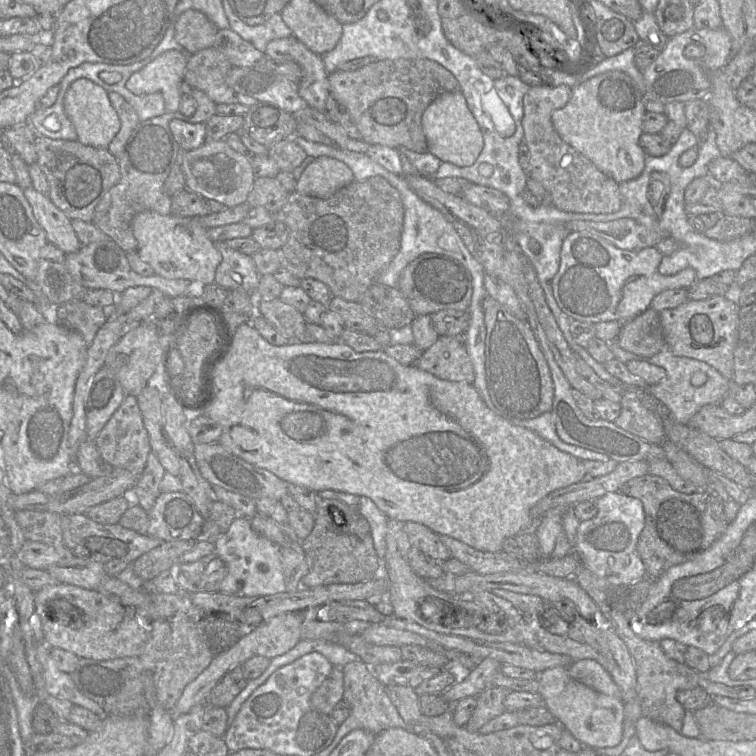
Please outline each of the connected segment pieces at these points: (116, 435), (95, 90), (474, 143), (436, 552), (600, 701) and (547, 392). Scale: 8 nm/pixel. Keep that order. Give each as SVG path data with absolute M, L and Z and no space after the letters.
M125 395L122 404L113 413L94 442L104 461L113 467L126 469L139 476L142 474L151 446L136 396Z
M79 78L68 88L63 107L66 116L75 128L80 143L108 149L110 142L120 130L120 119L104 88L89 79Z
M461 91L446 92L438 96L424 111L422 127L428 151L442 162L468 167L475 163L483 150L482 131Z
M416 522L404 523L413 548L416 548L439 562L452 558L450 550L441 541L440 536L423 524Z
M552 667L538 673L538 694L543 705L557 723L567 729L582 745L608 748L618 745L622 739L624 716L623 701L599 693L571 678L567 667Z
M487 295L482 303L485 337L486 391L495 411L508 421L530 420L552 410L554 385L550 368L527 320L514 316Z

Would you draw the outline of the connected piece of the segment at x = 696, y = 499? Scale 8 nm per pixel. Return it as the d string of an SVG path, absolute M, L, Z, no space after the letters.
M649 473L625 482L619 491L643 504L645 526L637 541L637 552L650 579L657 579L670 567L710 547L730 523L724 513L723 500L717 495L700 490L684 494L673 489L665 479Z

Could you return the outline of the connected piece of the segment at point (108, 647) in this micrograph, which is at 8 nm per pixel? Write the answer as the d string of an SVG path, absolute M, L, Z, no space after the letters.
M58 583L35 592L35 611L39 615L45 643L50 648L72 652L79 658L112 660L138 656L151 634L145 608L126 608L97 590Z

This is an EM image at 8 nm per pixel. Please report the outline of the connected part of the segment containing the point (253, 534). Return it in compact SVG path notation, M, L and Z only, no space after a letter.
M238 514L228 531L214 541L215 553L227 567L220 592L259 597L287 591L282 570L282 548L257 533L251 520Z

